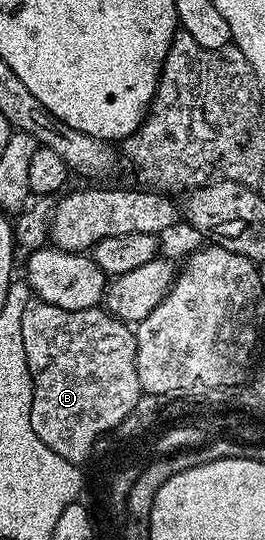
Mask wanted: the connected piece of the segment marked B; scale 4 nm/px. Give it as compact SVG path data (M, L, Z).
M32 296L26 304L26 312L22 312L22 348L32 377L30 424L38 440L67 462L84 464L88 457L93 457L97 443L104 438L103 434L120 427L142 396L133 327L104 308L67 310Z

